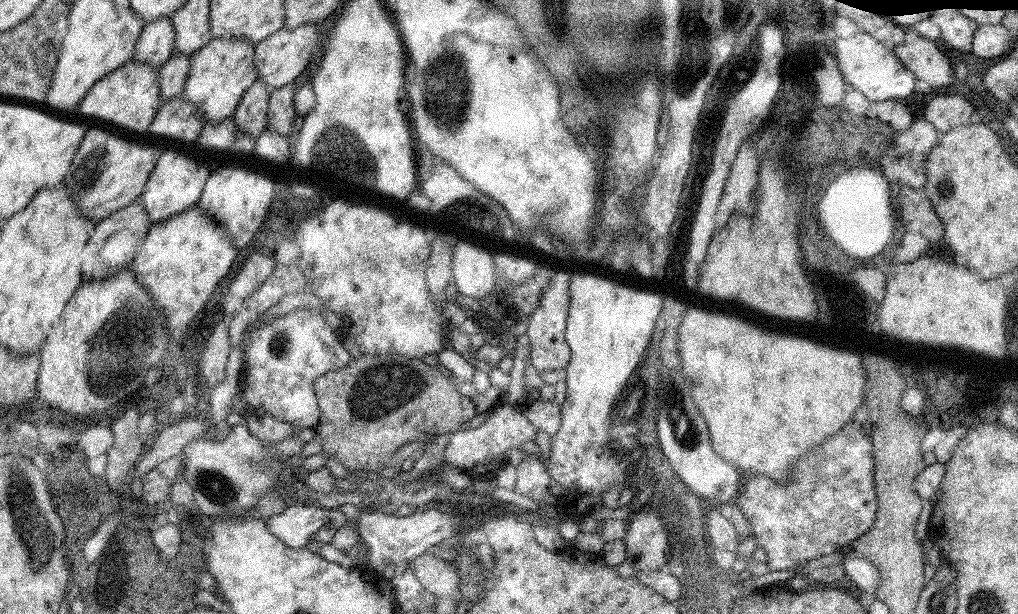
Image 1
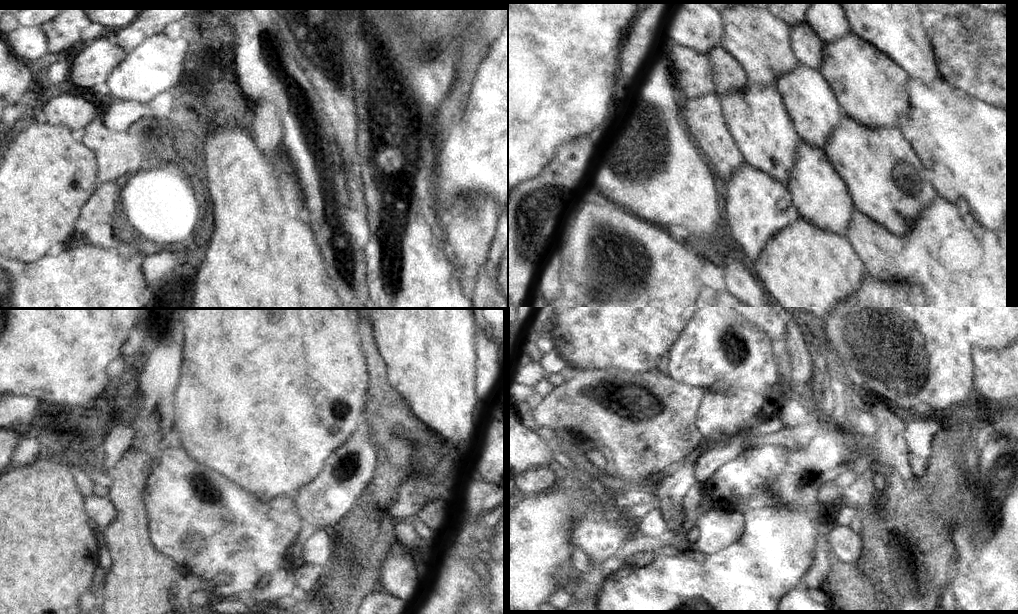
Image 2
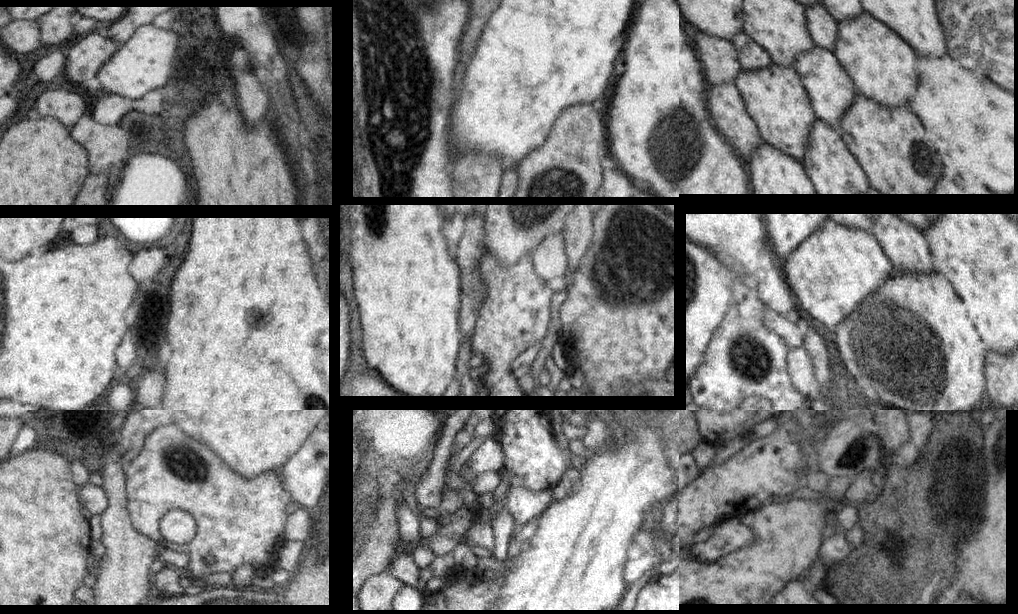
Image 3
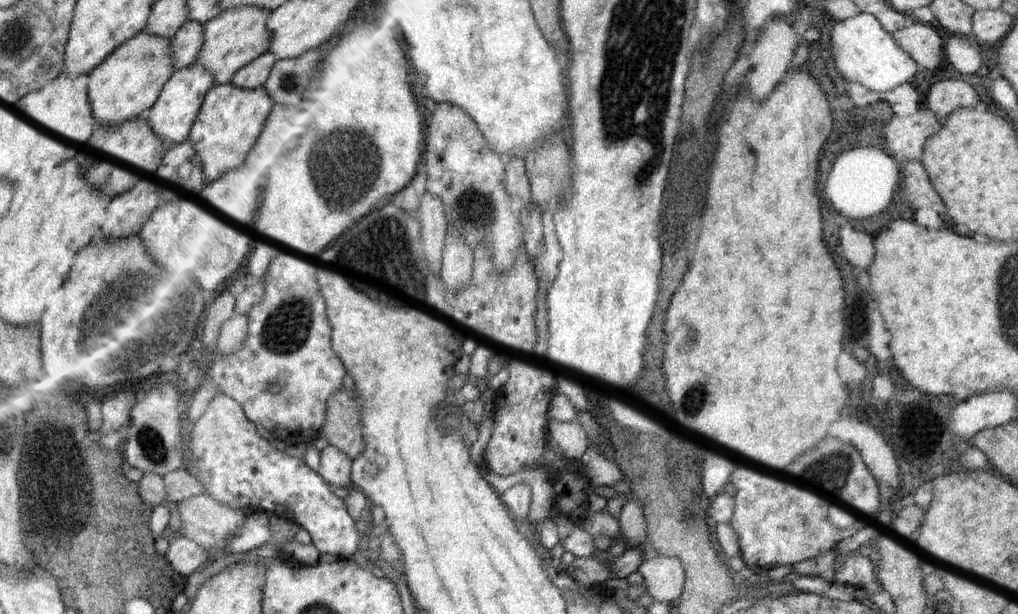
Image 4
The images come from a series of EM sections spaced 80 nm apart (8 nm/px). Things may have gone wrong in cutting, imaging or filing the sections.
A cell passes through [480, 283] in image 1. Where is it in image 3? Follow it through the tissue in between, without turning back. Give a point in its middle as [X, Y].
[550, 259]

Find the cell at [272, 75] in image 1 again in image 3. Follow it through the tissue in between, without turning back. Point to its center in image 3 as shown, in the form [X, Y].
[716, 11]

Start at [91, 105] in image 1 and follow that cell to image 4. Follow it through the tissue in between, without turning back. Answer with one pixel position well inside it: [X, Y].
[131, 81]

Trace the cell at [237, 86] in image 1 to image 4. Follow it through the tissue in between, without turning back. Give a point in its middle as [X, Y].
[234, 39]

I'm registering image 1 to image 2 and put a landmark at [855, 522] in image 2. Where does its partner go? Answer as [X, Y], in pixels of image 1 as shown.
[157, 524]

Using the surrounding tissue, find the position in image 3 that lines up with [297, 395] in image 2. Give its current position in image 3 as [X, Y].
[277, 398]

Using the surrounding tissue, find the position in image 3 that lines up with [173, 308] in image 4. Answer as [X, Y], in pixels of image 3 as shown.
[862, 336]

